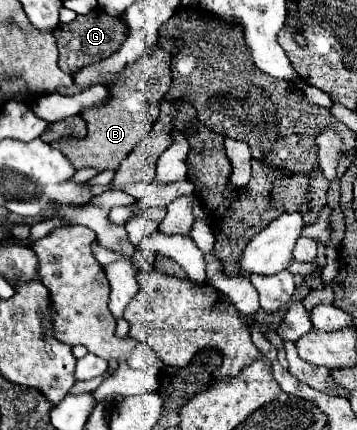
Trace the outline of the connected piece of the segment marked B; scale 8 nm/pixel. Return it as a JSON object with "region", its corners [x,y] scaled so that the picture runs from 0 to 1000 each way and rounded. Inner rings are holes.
{"region":[[[437,105],[426,119],[415,119],[387,147],[370,147],[331,188],[319,193],[286,193],[308,202],[308,240],[286,240],[286,249],[252,249],[230,258],[230,277],[241,281],[246,314],[230,323],[213,319],[179,319],[151,328],[146,337],[168,347],[213,393],[230,388],[269,388],[280,398],[291,393],[331,393],[342,370],[359,365],[359,356],[415,319],[437,272],[443,272],[443,244],[465,226],[476,207],[476,119]]]}

